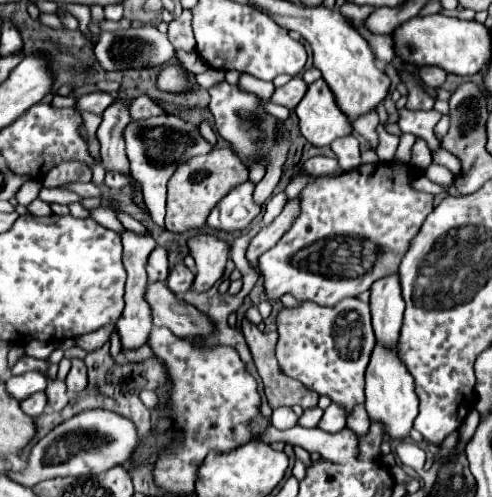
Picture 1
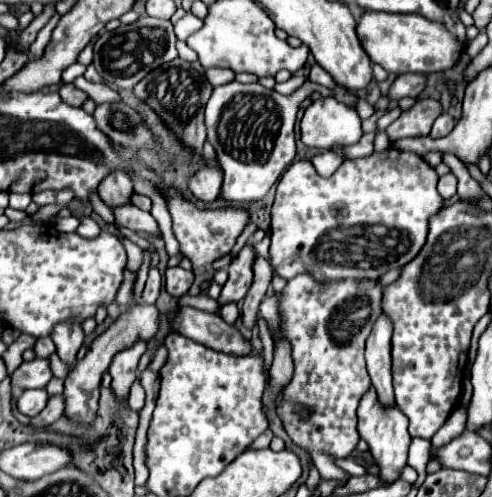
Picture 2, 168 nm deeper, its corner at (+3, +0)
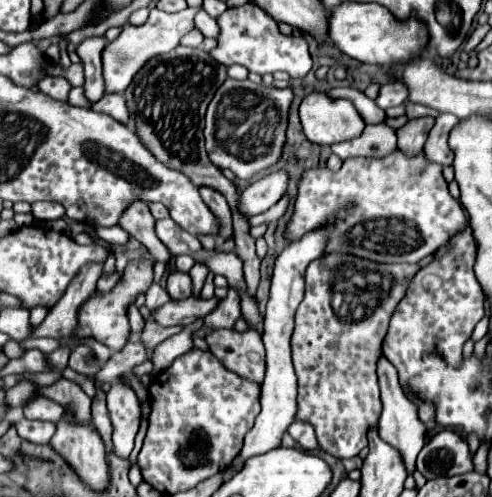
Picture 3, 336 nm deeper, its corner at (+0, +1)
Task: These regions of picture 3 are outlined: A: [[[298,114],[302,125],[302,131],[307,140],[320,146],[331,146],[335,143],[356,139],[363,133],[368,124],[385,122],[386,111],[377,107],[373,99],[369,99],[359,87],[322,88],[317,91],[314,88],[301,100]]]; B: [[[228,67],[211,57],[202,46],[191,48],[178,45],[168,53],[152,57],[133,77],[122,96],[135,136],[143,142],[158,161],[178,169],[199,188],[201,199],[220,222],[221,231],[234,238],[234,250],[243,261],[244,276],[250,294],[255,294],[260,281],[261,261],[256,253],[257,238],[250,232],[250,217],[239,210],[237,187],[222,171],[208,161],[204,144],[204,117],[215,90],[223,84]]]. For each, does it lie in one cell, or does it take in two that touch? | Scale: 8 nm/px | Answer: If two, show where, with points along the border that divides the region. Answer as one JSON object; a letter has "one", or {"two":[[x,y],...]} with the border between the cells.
{"A":{"two":[[326,89],[325,91],[332,98],[347,98],[366,124]]},"B":{"two":[[199,188],[212,188],[225,199],[230,209],[230,230],[233,236]]}}

